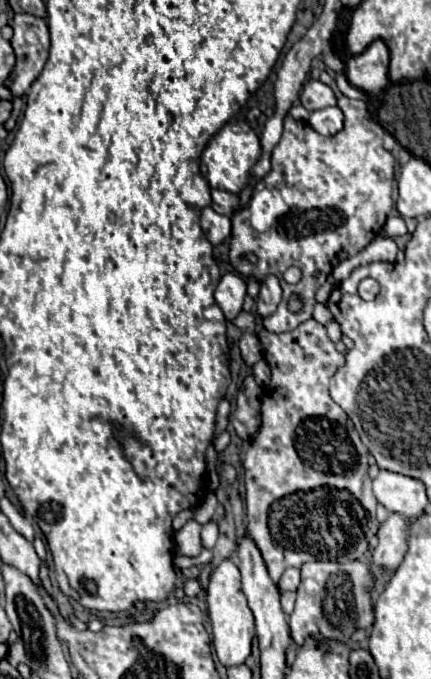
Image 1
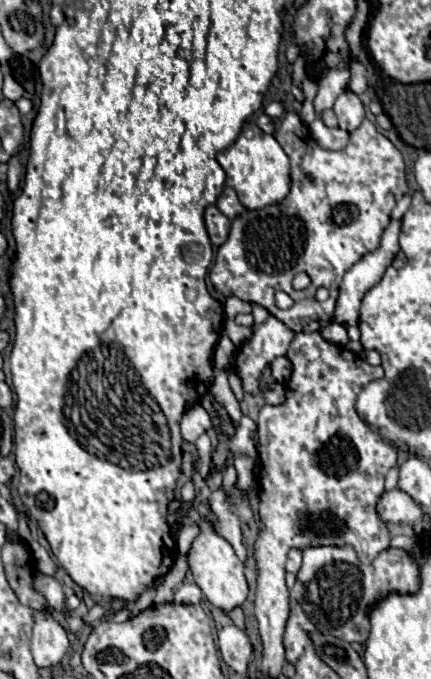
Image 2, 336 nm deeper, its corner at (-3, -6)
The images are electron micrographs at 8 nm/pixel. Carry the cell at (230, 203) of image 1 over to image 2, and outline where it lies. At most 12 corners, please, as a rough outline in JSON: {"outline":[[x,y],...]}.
{"outline":[[225,186],[217,200],[231,220],[245,210],[231,186]]}

